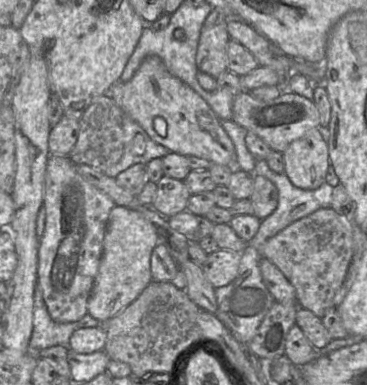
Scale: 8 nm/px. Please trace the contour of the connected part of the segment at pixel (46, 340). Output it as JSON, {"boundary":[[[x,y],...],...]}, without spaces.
{"boundary":[[[36,290],[34,297],[33,331],[29,350],[37,353],[48,347],[68,346],[71,335],[79,328],[77,322],[61,323],[54,321],[48,313],[42,293]]]}

